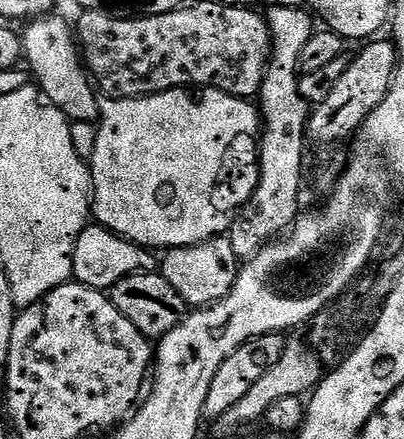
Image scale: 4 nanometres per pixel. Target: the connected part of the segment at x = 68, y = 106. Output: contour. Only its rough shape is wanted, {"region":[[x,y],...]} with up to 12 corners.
{"region":[[70,21],[20,33],[42,97],[70,122],[96,121],[99,96]]}

